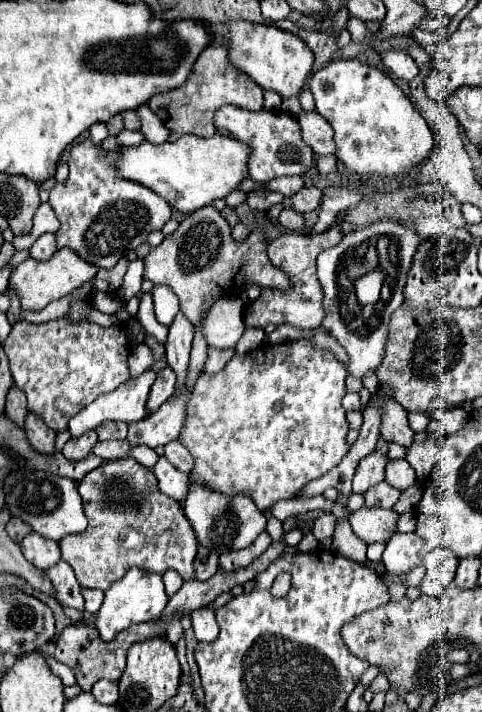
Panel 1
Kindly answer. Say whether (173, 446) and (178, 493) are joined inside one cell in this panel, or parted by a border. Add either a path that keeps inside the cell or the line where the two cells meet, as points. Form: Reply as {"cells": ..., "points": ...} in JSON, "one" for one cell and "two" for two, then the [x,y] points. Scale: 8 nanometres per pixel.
{"cells":"two","points":[[162,455],[172,465],[174,465],[176,469],[179,469],[180,471],[183,471],[184,473],[190,475]]}

